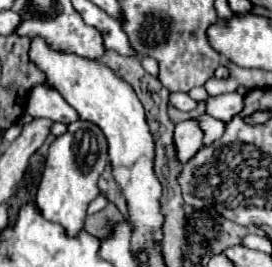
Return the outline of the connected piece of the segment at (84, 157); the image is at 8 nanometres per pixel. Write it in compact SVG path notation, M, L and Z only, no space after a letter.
M75 120L63 136L57 136L49 146L41 182L37 188L37 208L49 222L65 226L67 234L77 234L85 222L87 204L99 196L97 180L109 162L107 138L101 128L87 120Z

